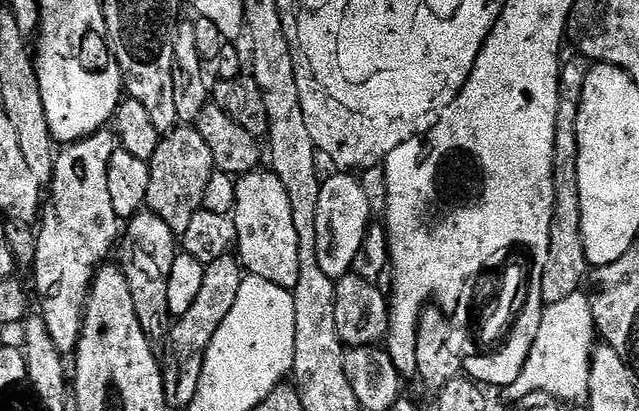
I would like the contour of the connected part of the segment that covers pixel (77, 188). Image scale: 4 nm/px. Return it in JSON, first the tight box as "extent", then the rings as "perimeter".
{"extent":[33,129,121,357],"perimeter":[[[104,129],[66,144],[55,155],[55,172],[49,184],[51,200],[48,203],[46,200],[41,211],[33,271],[35,291],[39,294],[38,310],[53,345],[64,357],[70,356],[79,344],[87,293],[96,271],[104,266],[106,259],[103,258],[110,251],[112,254],[121,235],[121,221],[113,213],[113,201],[109,201],[107,177],[109,157],[113,157],[116,149],[114,130]]]}

